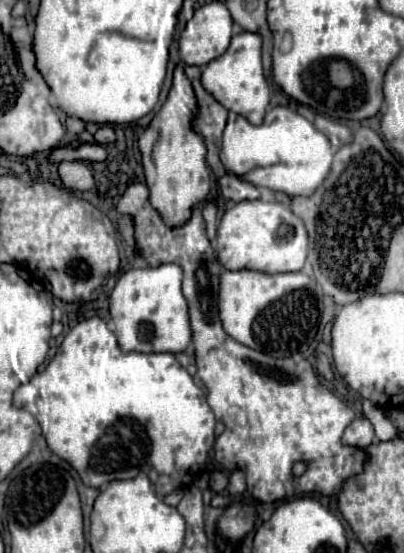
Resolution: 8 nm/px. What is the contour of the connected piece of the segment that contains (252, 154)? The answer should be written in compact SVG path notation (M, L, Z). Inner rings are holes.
M273 107L267 111L265 121L261 125L251 125L245 117L237 115L233 123L227 123L223 133L223 145L221 145L221 163L223 167L233 175L245 175L253 171L255 167L269 167L281 163L281 167L289 169L293 167L293 175L281 175L281 189L279 193L285 193L289 197L297 195L313 195L317 187L323 185L333 161L333 149L329 139L315 129L311 121L301 117L297 111L289 107Z

